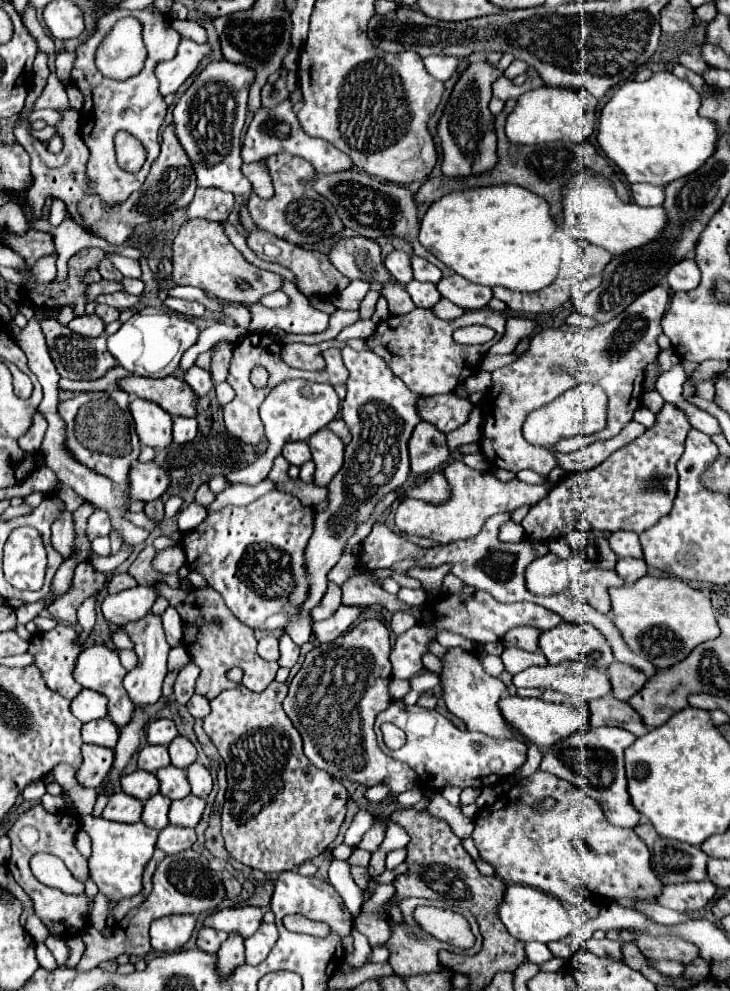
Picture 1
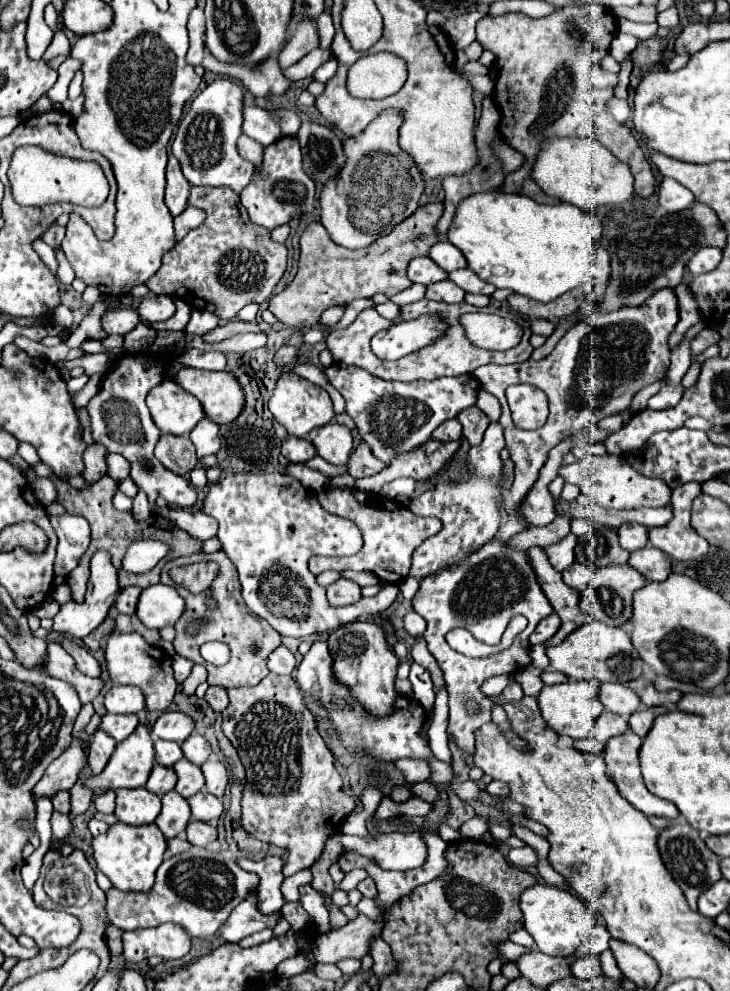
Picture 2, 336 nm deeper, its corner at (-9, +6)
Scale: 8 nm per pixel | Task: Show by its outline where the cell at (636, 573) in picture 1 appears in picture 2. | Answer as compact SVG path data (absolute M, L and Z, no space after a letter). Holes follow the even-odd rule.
M646 546L642 550L632 552L628 564L638 572L642 572L648 580L662 582L670 576L670 558L654 546Z

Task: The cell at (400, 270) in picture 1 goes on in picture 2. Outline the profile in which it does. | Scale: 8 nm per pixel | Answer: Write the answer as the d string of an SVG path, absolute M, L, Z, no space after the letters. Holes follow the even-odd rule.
M424 256L424 258L414 258L410 262L410 266L408 266L408 278L412 282L416 282L416 284L428 286L428 284L434 284L438 280L448 278L448 274L440 266L436 266L436 262L432 262L432 258Z

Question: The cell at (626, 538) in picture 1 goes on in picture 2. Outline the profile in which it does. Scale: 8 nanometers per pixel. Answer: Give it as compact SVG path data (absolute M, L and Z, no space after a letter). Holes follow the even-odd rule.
M624 522L618 528L618 536L620 536L620 544L624 550L634 552L638 548L644 548L648 544L648 528L642 524L634 524L634 522Z

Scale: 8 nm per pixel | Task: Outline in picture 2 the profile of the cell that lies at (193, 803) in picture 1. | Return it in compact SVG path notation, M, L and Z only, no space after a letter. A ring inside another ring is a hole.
M206 790L188 798L188 804L192 808L192 818L202 822L216 822L222 814L222 800L208 794Z

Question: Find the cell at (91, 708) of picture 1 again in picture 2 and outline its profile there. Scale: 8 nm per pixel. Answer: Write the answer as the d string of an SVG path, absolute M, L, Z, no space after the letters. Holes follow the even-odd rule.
M112 686L104 696L104 704L110 714L138 714L146 710L142 690L134 686Z

